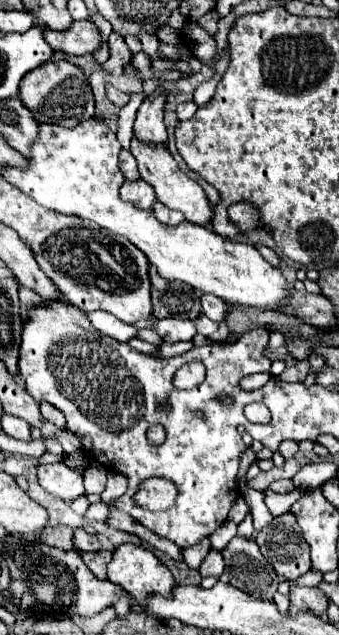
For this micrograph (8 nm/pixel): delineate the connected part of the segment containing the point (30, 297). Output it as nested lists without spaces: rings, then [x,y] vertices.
[[[20,287],[20,315],[26,319],[26,315],[28,315],[28,309],[32,307],[32,305],[40,305],[42,303],[42,297],[40,295],[36,295],[32,289],[28,289],[28,287]]]

